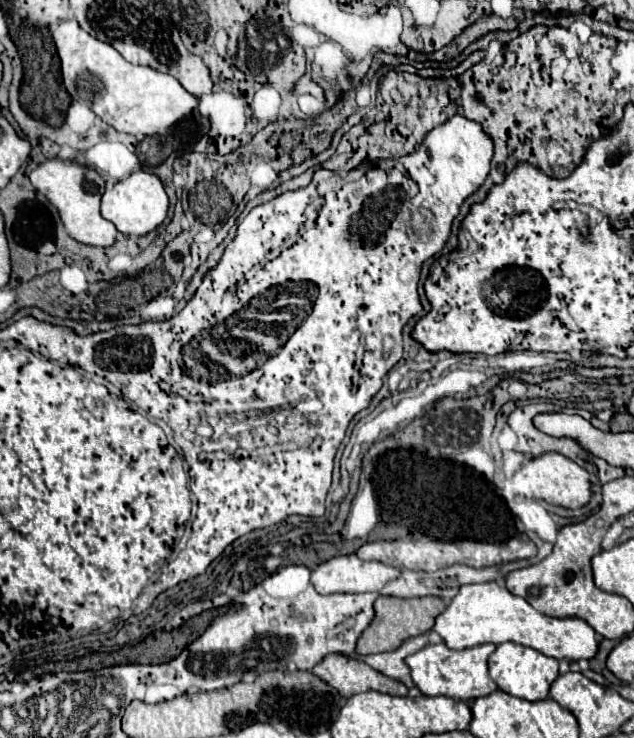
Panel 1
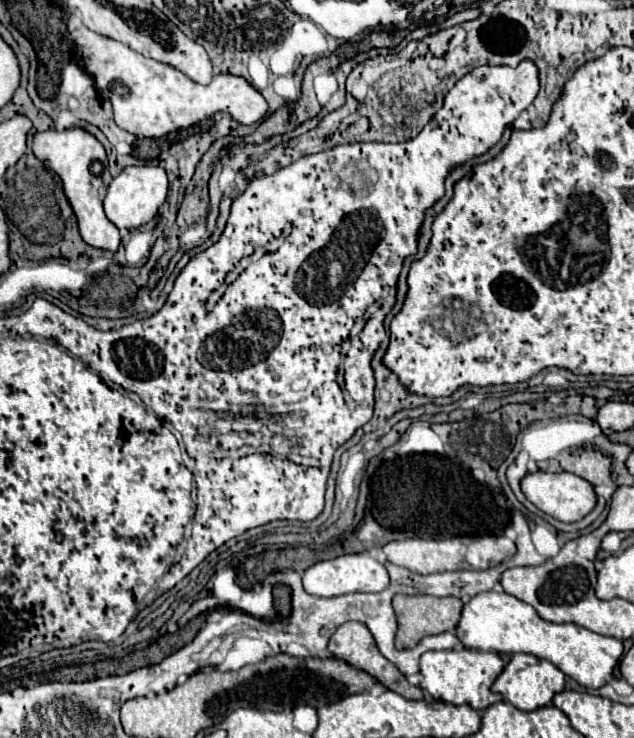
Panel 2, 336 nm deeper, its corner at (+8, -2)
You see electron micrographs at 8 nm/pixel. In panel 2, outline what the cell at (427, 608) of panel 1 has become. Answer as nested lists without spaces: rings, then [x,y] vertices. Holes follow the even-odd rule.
[[[396,595],[394,613],[398,615],[398,631],[396,631],[396,649],[414,647],[424,635],[438,635],[444,631],[454,631],[460,619],[462,601],[458,597],[430,597],[430,595]]]

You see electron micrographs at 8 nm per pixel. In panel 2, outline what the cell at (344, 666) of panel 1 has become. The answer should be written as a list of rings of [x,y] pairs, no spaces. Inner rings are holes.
[[[350,621],[350,623],[344,623],[336,629],[336,633],[330,637],[330,643],[328,643],[328,651],[336,657],[336,659],[342,659],[346,661],[348,665],[356,667],[356,669],[362,669],[364,673],[370,673],[378,683],[382,683],[386,689],[406,697],[406,699],[422,699],[422,691],[418,687],[412,687],[406,677],[388,661],[380,655],[370,631],[366,629],[366,625],[362,623],[356,623],[356,621]]]

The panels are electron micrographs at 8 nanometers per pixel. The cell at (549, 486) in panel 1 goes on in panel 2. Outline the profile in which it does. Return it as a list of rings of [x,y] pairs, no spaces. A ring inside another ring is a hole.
[[[544,471],[528,473],[520,481],[520,487],[522,487],[522,493],[526,495],[526,499],[532,501],[540,511],[544,511],[546,515],[550,515],[558,521],[564,521],[564,523],[580,521],[596,505],[594,487],[574,473],[544,473]]]

